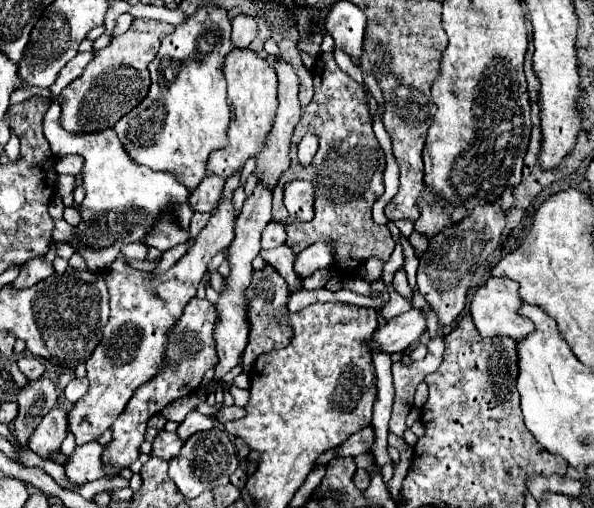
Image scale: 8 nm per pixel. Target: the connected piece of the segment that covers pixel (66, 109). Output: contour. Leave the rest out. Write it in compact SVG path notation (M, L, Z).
M135 18L125 34L113 38L107 48L95 52L93 60L87 64L83 74L73 80L57 98L57 102L61 104L61 126L67 132L97 132L113 128L117 120L129 114L147 96L147 64L155 58L161 40L173 30L175 26L167 22Z

